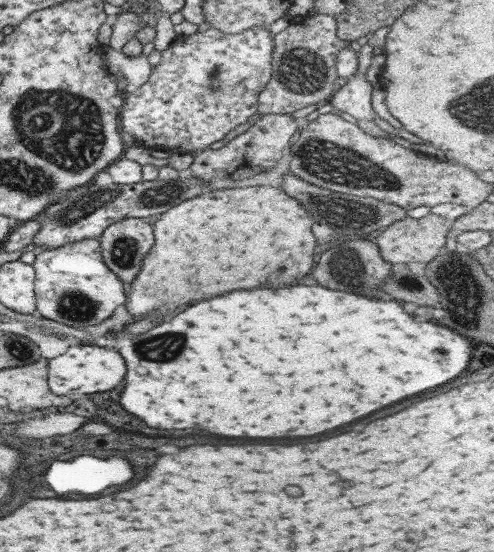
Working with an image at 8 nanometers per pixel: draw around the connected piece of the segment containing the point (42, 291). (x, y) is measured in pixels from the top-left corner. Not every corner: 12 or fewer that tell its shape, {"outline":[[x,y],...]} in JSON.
{"outline":[[96,238],[37,250],[40,317],[80,330],[125,301]]}

